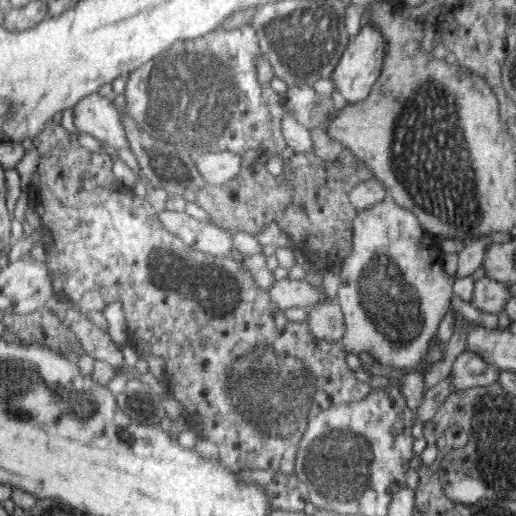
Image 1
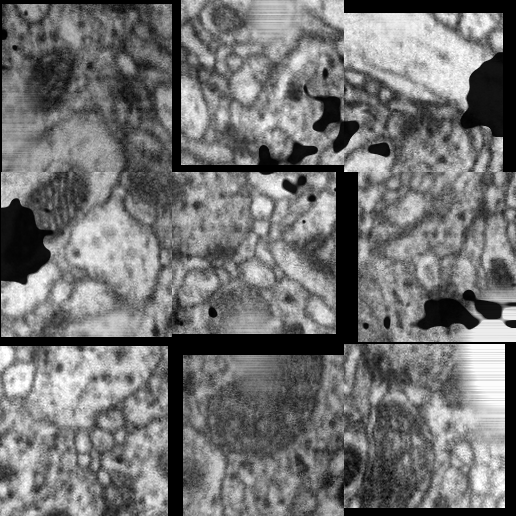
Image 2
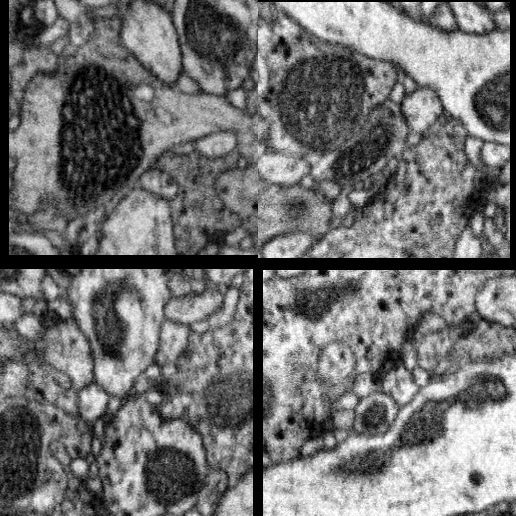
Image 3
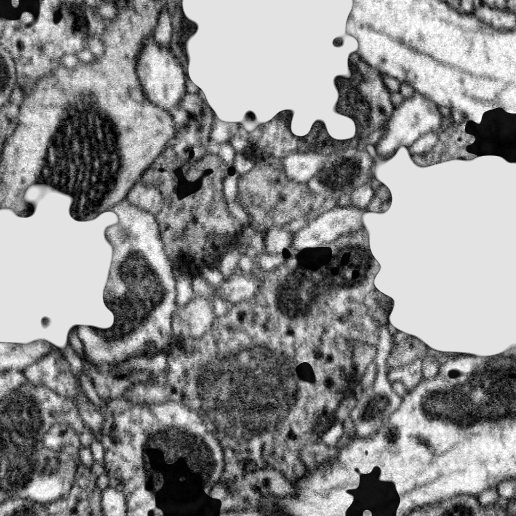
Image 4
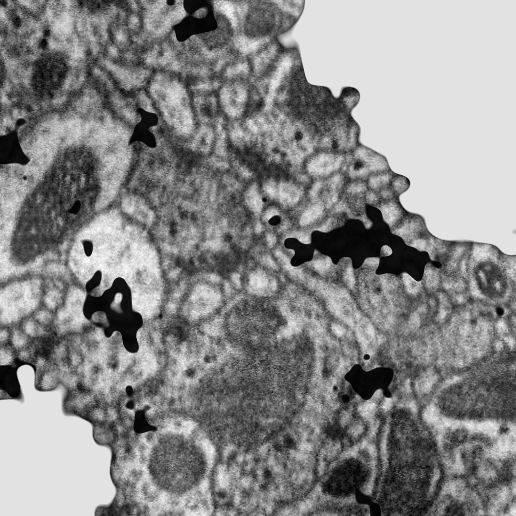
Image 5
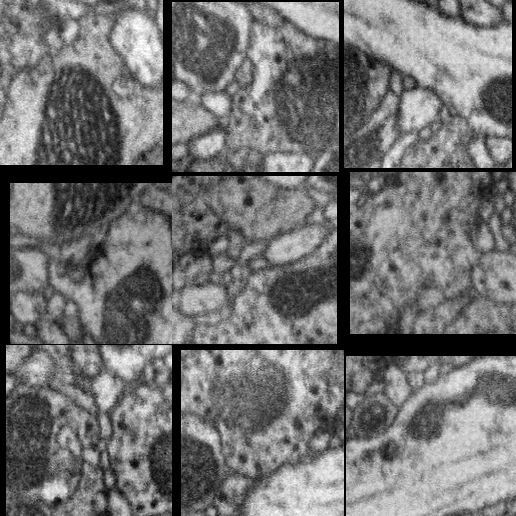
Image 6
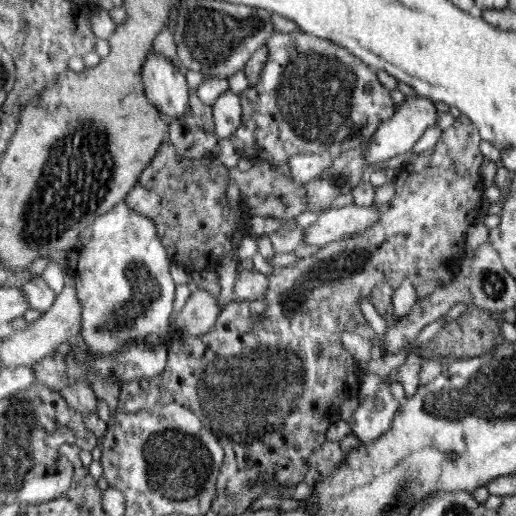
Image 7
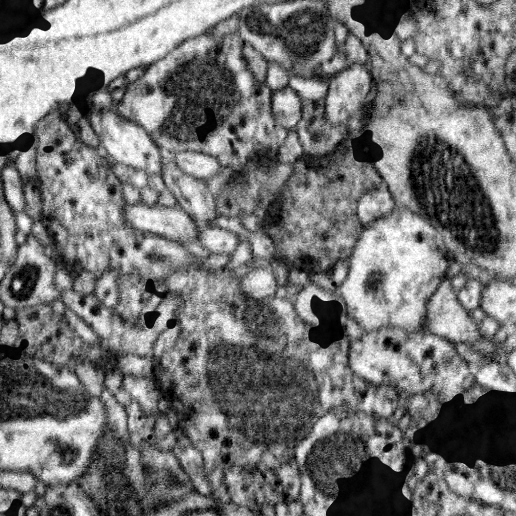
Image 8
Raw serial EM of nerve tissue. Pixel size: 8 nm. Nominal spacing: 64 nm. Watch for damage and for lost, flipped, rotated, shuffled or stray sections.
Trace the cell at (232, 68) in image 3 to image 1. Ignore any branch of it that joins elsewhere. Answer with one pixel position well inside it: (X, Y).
(301, 39)

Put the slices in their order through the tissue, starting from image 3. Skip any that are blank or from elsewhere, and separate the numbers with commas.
3, 6, 1, 4, 7, 8, 5, 2

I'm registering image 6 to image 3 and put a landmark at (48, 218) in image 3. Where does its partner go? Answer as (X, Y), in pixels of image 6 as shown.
(48, 232)

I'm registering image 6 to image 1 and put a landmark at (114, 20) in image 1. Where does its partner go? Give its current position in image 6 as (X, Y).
(397, 16)

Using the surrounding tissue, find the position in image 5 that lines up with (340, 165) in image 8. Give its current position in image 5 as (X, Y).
(175, 165)

